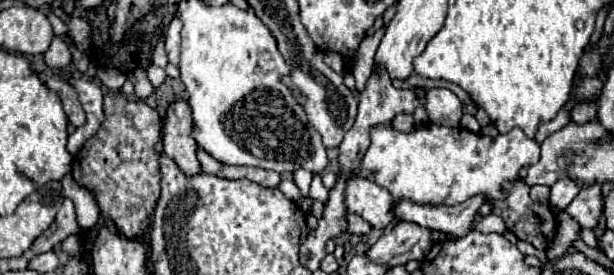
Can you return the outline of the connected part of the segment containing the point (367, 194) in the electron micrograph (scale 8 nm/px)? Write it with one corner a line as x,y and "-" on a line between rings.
360,175
348,179
344,205
348,211
362,215
362,219
366,219
372,227
378,229
384,229
394,221
390,213
394,205
394,197
374,181
368,181

